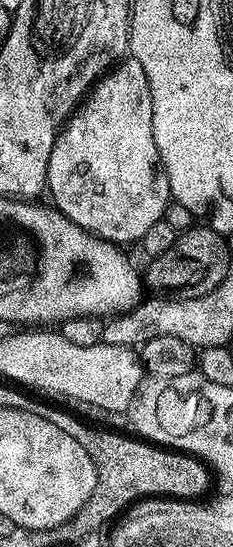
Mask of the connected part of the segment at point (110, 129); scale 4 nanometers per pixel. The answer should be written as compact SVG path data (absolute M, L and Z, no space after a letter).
M131 55L125 56L119 64L109 69L92 86L76 112L64 122L63 129L60 130L60 134L56 137L54 151L50 151L46 189L49 194L52 192L51 204L59 209L62 215L66 215L66 219L70 219L74 223L78 223L82 228L90 230L96 237L114 241L121 247L127 246L127 241L140 243L146 231L158 220L164 219L164 212L168 202L172 200L172 192L170 191L170 183L168 182L164 165L160 162L158 147L154 143L154 111L152 110L152 100L150 99L150 83L146 83L146 71L142 71L142 63L138 63L138 59L134 59Z

